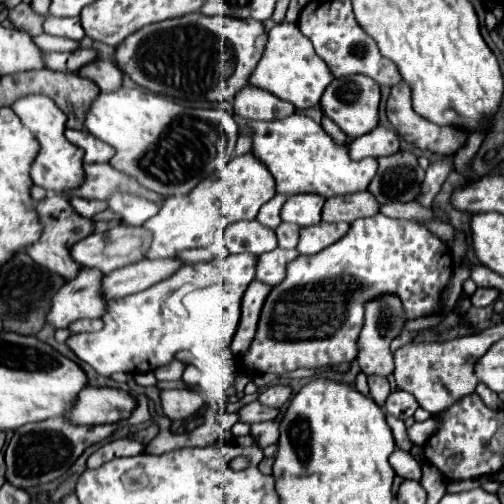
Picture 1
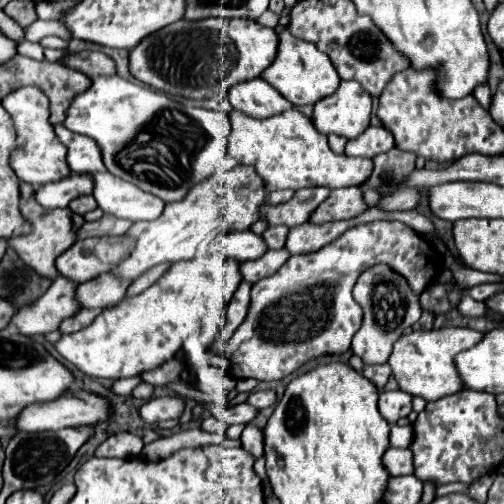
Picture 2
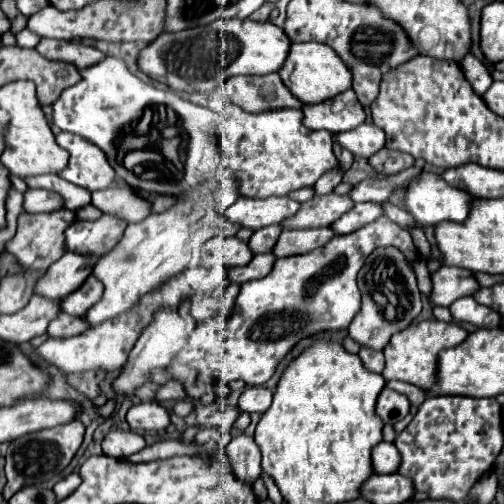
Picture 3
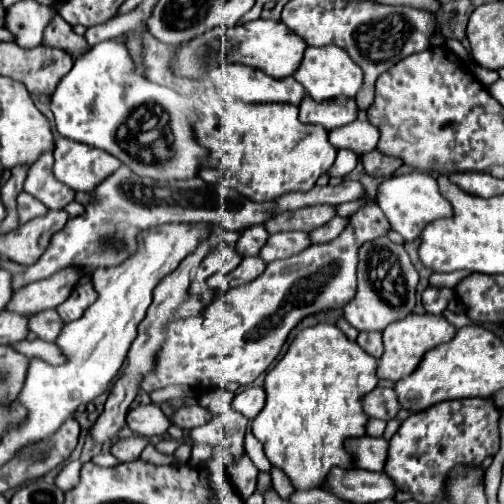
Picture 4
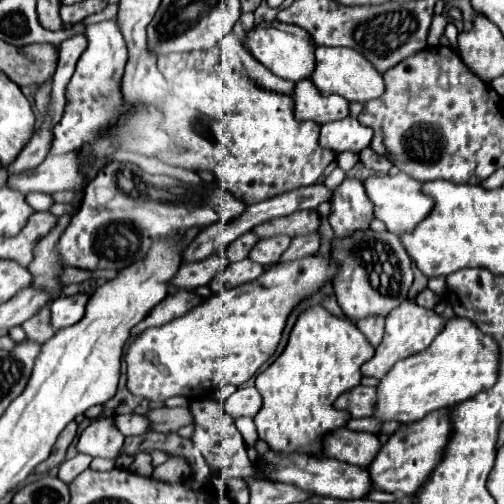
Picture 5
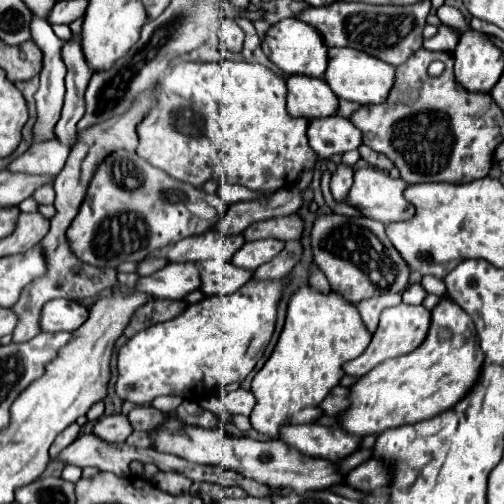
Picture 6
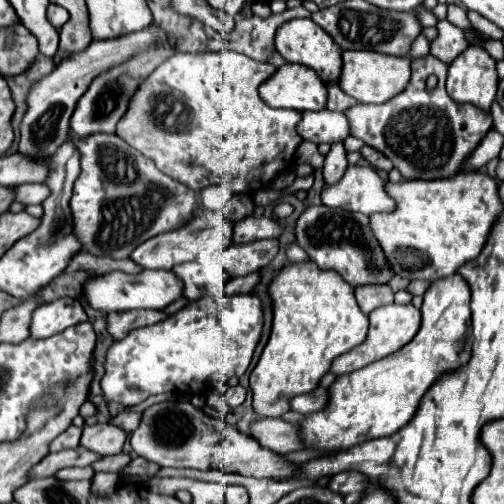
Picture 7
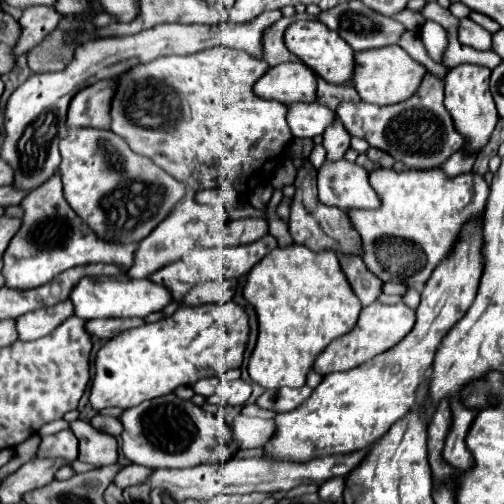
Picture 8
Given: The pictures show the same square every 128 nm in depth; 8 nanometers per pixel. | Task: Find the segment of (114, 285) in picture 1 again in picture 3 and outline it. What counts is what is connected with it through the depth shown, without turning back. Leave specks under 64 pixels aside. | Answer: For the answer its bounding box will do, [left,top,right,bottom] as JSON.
[60,276,104,318]

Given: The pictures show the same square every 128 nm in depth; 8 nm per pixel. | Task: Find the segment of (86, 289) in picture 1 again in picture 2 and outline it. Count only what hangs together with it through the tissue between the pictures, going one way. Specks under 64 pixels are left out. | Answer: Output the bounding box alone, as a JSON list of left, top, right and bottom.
[12,280,80,336]

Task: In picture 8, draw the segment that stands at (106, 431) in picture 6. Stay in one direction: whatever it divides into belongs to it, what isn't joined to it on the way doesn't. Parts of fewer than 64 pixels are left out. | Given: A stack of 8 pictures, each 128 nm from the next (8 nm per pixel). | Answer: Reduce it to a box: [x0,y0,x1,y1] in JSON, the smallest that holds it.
[70,420,118,466]

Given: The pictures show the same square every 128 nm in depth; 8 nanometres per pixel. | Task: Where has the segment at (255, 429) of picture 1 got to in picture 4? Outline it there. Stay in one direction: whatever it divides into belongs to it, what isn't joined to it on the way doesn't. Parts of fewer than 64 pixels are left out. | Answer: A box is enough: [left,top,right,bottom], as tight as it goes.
[228,454,258,500]

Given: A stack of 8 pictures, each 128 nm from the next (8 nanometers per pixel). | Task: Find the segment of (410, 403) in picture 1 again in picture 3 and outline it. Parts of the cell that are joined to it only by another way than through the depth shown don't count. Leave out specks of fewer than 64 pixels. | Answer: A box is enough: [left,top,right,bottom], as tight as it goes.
[376,388,410,424]

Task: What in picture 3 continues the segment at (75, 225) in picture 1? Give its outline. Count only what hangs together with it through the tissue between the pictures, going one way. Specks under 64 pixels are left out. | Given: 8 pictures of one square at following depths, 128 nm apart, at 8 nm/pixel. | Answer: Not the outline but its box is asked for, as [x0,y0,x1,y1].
[6,208,76,270]

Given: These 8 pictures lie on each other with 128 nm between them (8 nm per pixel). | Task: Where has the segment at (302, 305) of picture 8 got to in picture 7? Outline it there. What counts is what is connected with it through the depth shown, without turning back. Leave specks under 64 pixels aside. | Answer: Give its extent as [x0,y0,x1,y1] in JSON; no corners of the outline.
[250,260,368,418]

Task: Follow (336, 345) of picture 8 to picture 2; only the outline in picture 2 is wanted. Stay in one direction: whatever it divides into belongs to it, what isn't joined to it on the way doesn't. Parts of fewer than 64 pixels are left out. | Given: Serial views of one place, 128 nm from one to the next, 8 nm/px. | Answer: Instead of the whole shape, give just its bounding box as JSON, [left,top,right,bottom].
[388,328,482,400]

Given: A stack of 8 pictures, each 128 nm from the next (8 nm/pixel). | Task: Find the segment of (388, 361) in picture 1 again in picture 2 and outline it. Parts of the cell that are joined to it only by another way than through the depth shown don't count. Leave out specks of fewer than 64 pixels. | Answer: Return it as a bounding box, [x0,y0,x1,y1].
[352,264,422,364]

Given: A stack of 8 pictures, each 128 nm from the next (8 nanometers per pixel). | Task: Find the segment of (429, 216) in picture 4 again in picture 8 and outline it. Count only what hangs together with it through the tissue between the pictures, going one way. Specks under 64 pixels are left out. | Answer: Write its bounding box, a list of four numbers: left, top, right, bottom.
[318,160,378,208]

